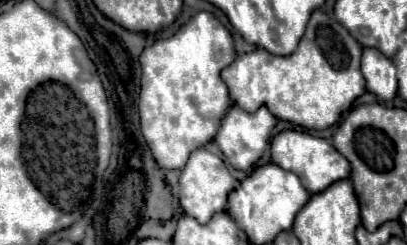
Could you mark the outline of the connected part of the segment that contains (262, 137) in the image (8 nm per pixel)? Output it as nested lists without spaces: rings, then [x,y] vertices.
[[[233,105],[227,111],[227,115],[223,117],[223,123],[221,123],[221,127],[219,127],[217,135],[215,135],[215,143],[217,143],[217,147],[221,149],[221,153],[225,155],[227,163],[231,167],[247,171],[261,159],[263,151],[267,149],[267,143],[269,143],[269,137],[271,137],[271,129],[275,127],[275,123],[277,123],[277,119],[269,113],[267,107],[261,107],[255,113],[245,113],[237,105]]]

